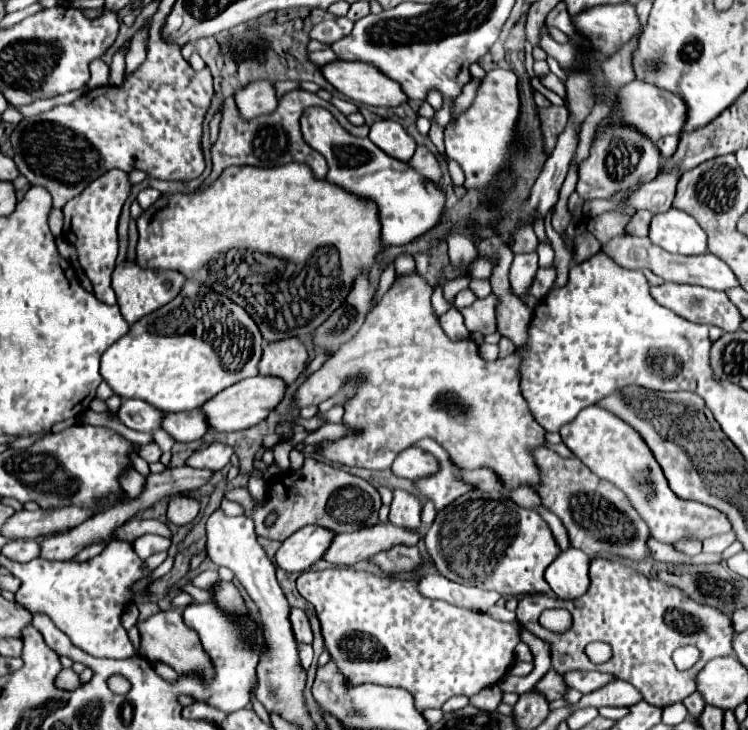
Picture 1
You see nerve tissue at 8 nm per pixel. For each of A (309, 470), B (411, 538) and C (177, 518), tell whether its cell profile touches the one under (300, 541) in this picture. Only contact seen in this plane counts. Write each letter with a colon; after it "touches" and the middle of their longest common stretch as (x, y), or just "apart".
A: touches (309, 525)
B: touches (328, 546)
C: apart

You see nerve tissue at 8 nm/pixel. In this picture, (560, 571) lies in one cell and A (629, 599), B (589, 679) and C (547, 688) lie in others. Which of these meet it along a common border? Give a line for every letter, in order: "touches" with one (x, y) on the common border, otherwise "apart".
A: touches (583, 593)
B: apart
C: apart

